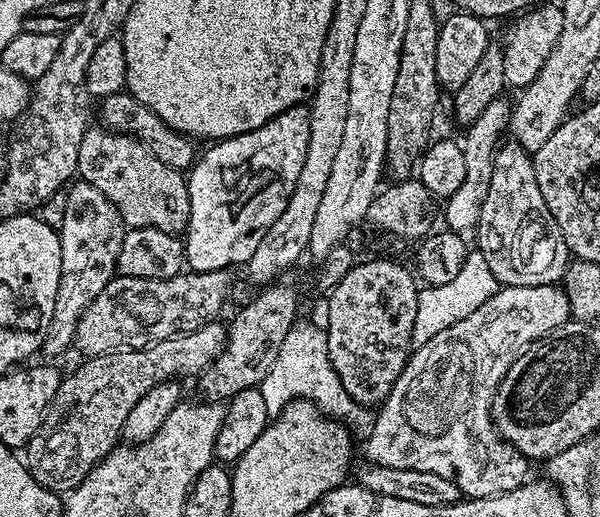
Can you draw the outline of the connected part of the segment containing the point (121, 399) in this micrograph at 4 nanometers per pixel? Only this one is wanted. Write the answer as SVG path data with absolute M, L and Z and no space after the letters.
M214 322L204 324L194 332L182 332L180 336L172 336L144 348L127 348L120 352L88 357L81 362L85 364L79 365L70 376L66 375L62 379L61 388L55 394L53 403L45 414L41 429L29 441L27 445L29 473L51 492L58 494L72 492L74 488L81 485L83 478L87 478L87 474L98 462L118 447L122 439L124 423L127 422L127 416L134 409L135 404L160 383L180 381L181 376L200 377L201 373L213 365L215 358L219 358L219 354L225 348L226 335L226 325Z

